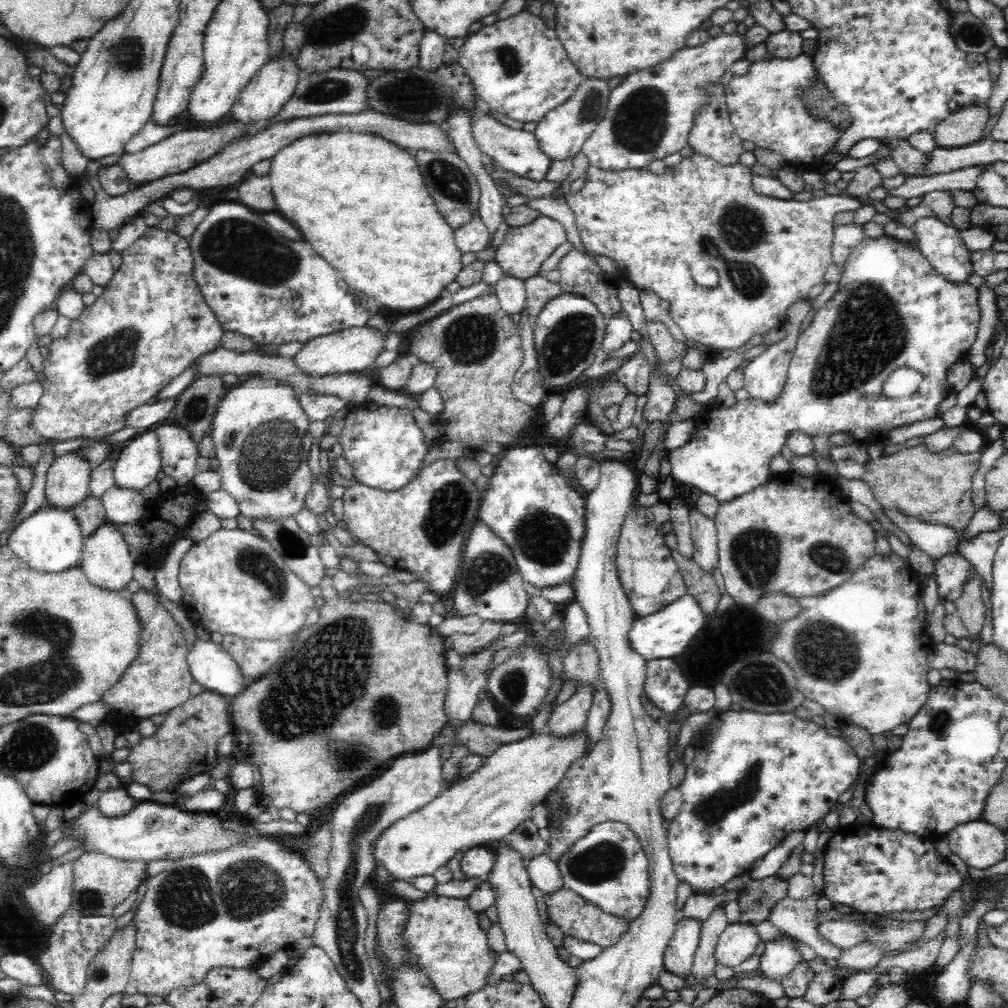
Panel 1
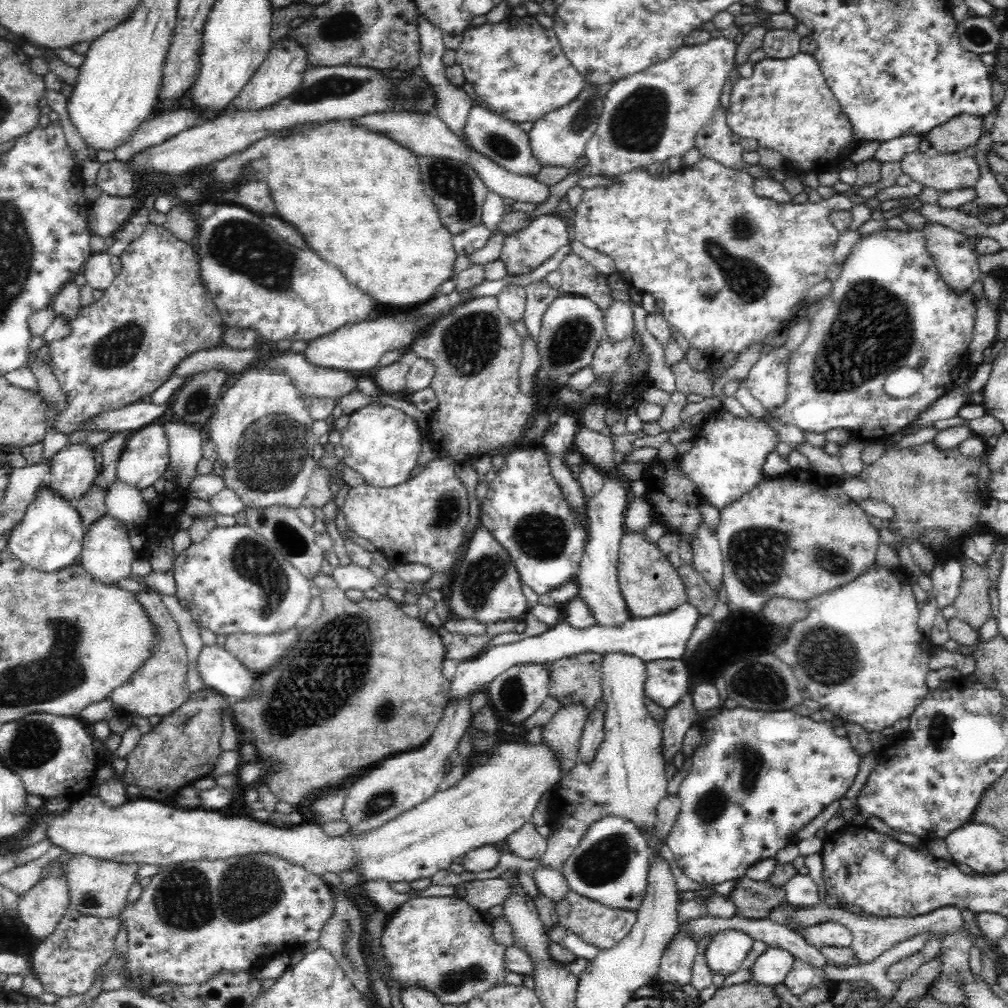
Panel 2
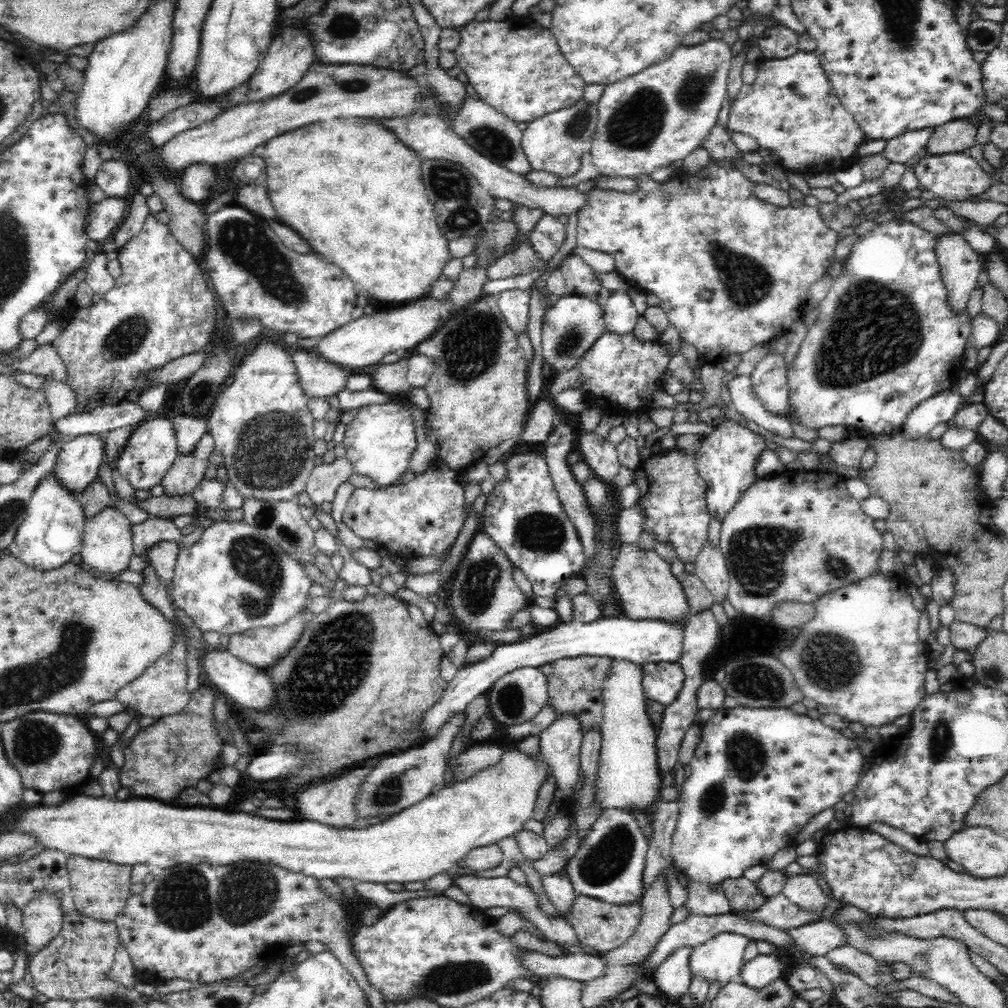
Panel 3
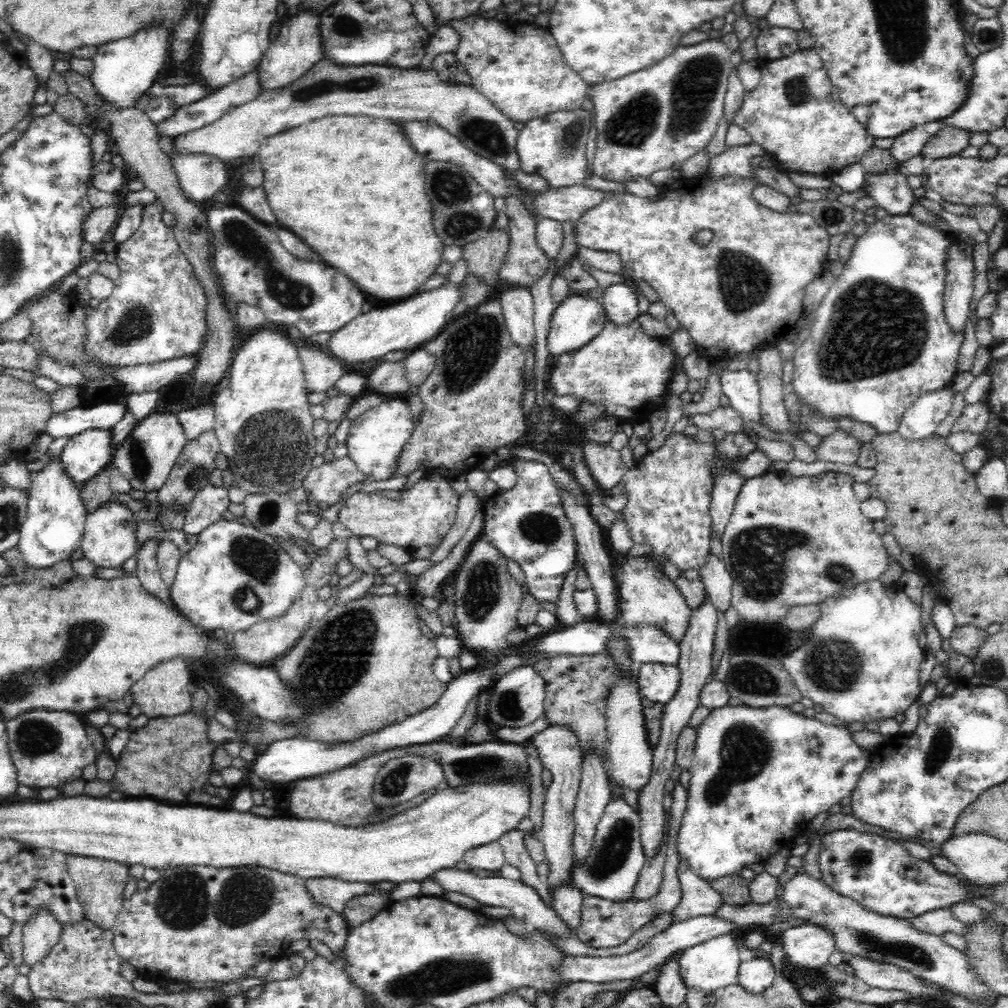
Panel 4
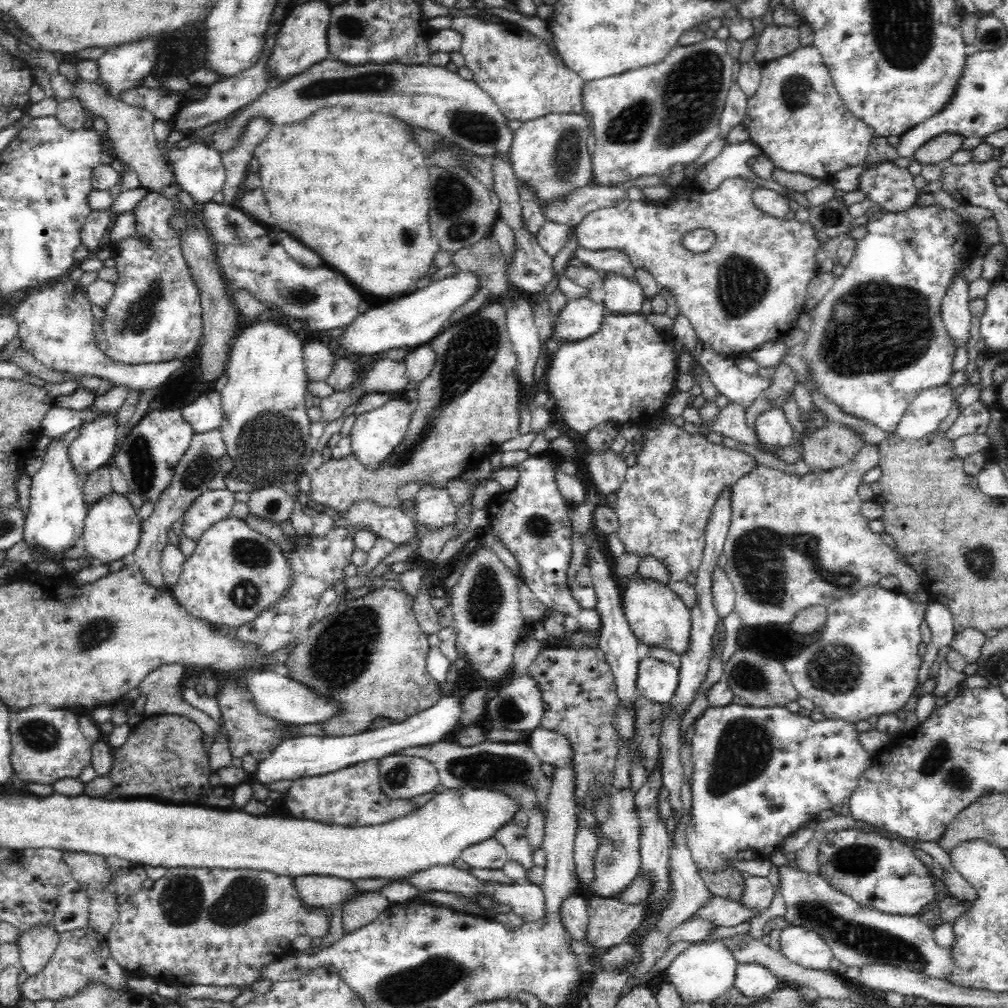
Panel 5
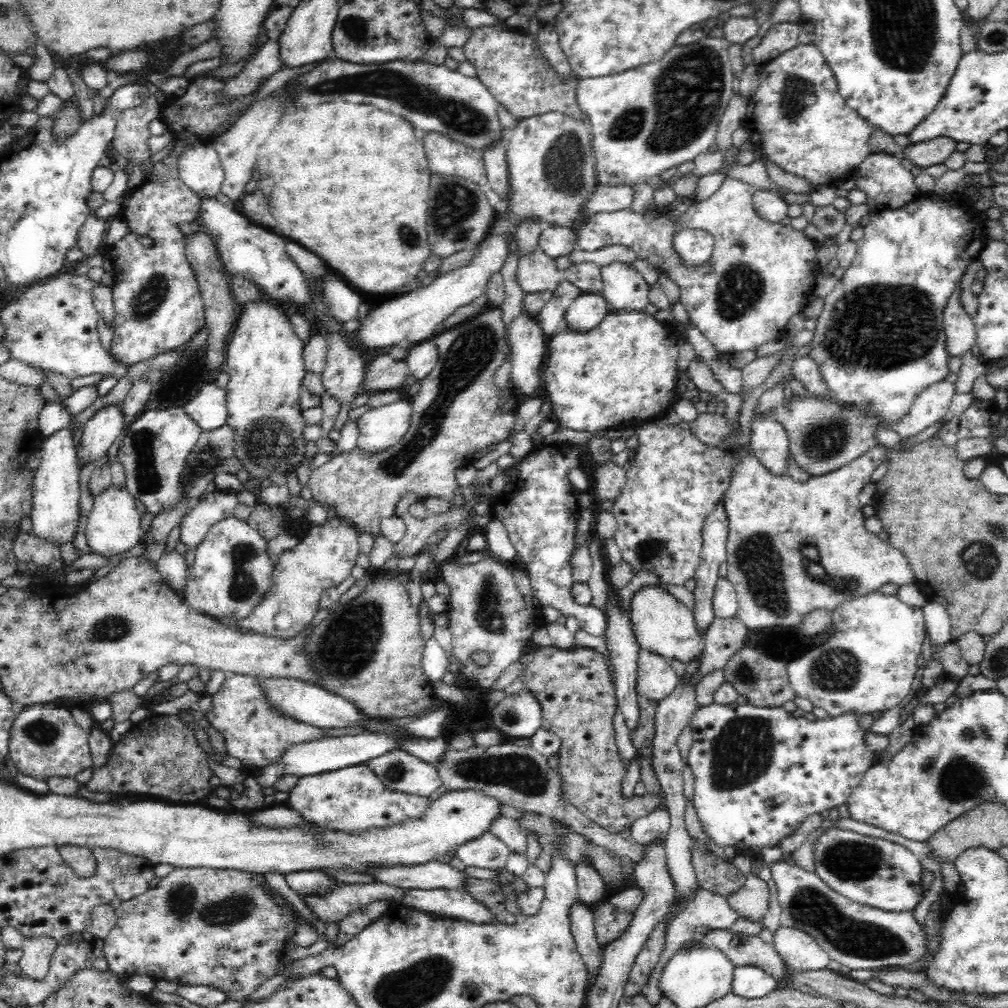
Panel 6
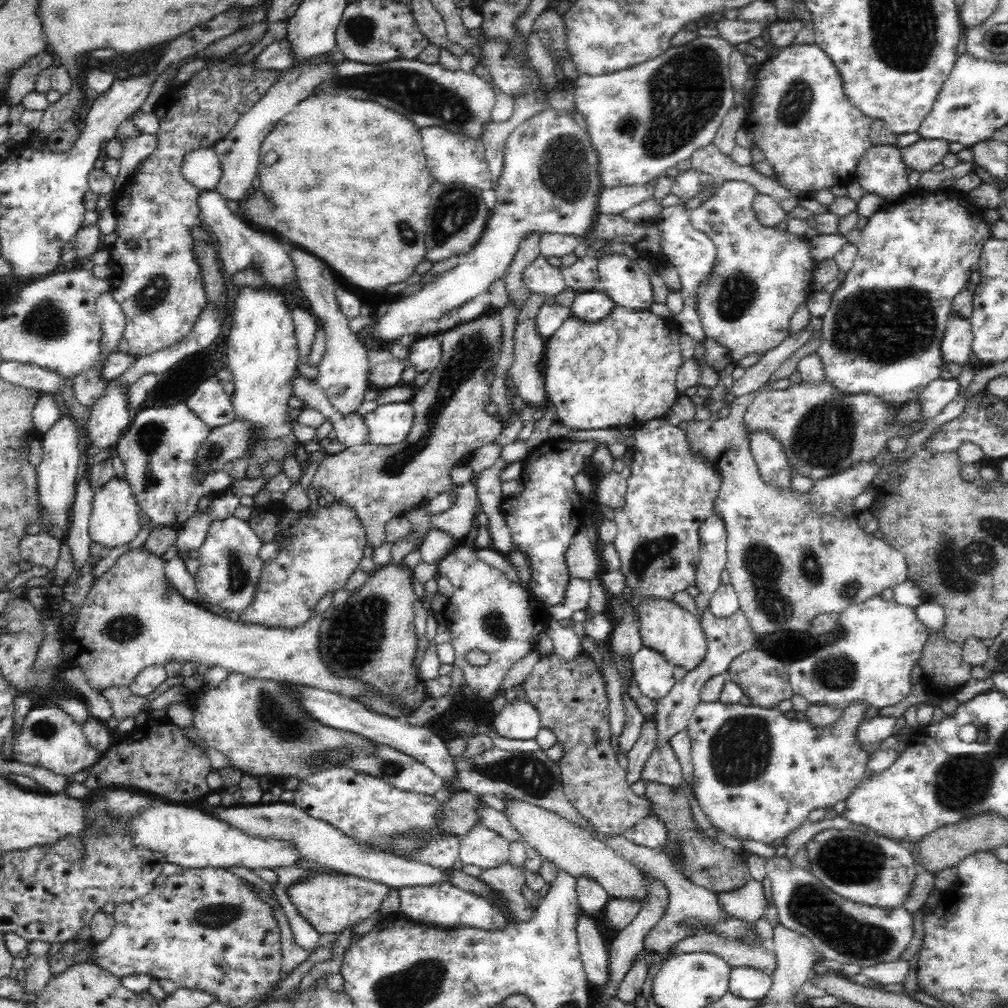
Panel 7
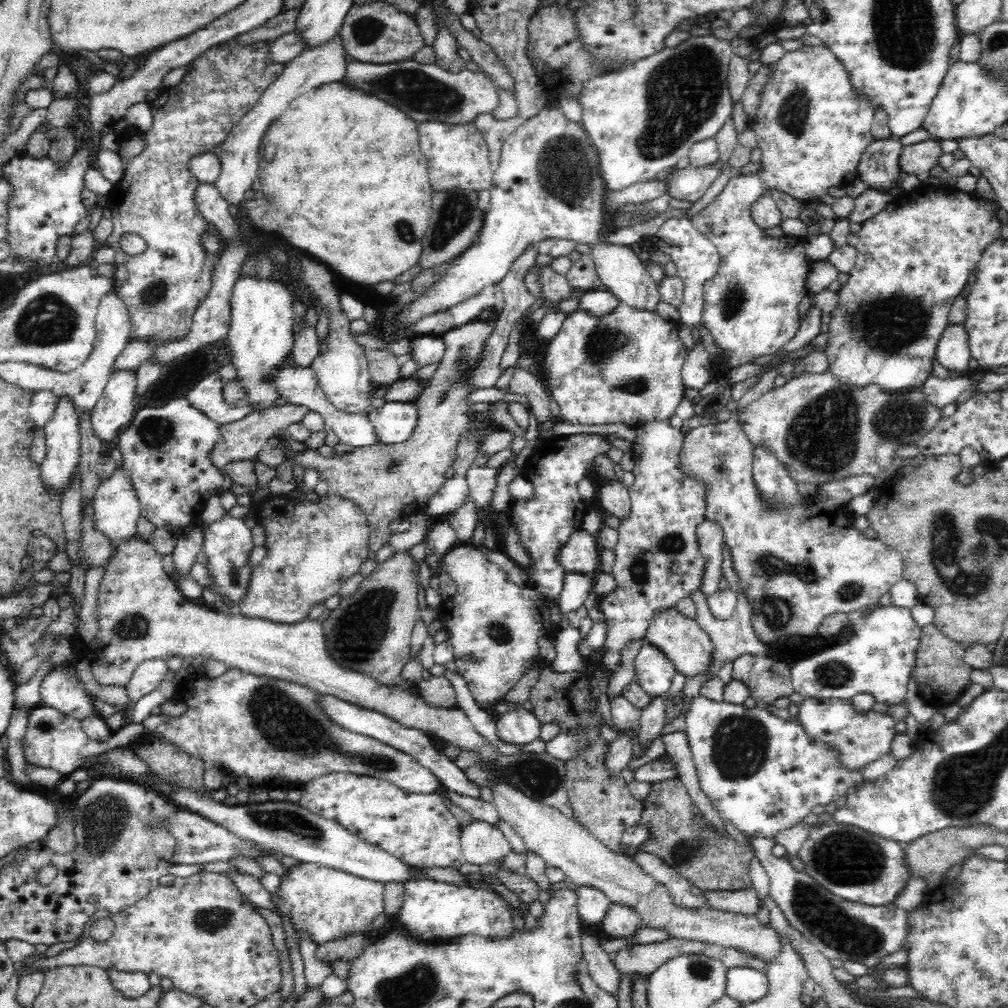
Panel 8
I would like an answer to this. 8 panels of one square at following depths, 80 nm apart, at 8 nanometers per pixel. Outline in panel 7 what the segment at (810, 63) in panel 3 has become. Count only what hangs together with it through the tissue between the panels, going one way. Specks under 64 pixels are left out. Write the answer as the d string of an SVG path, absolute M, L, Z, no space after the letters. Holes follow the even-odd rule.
M815 43L812 45L794 45L784 48L777 57L763 63L762 68L754 76L754 79L756 81L754 91L752 92L751 107L743 121L742 127L754 135L755 146L762 150L766 162L771 164L774 175L776 175L776 178L773 180L797 196L814 196L818 191L831 189L833 186L846 187L855 181L857 164L860 162L864 151L867 151L873 145L869 137L873 120L854 107L850 99L845 95L841 75L832 60L829 59L828 54Z

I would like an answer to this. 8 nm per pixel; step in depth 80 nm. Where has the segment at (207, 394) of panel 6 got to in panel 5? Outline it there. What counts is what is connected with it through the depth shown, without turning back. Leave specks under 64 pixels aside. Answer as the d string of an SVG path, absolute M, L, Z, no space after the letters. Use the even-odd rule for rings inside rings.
M212 389L198 400L181 409L184 420L192 425L194 433L211 432L220 428L224 416L221 413L221 392Z

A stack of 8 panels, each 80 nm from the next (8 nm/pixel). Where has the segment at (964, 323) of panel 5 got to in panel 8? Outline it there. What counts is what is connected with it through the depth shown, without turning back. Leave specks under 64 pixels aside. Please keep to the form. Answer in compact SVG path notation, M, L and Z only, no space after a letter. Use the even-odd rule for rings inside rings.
M947 325L936 344L934 357L948 372L967 375L968 360L971 358L967 342L968 333L963 325Z

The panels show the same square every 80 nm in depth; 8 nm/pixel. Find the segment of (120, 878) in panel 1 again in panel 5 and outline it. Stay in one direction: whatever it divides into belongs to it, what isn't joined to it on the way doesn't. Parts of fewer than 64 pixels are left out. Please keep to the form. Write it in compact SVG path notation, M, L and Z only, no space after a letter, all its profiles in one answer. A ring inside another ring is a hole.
M61 851L61 856L74 879L88 893L89 928L106 937L119 914L115 890L109 889L115 870L108 869L104 857L86 852Z

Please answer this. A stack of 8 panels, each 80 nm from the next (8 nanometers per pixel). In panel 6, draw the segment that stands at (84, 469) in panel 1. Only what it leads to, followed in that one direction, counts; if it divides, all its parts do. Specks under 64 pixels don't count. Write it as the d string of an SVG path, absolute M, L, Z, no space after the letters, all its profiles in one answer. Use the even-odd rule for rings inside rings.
M123 403L102 406L84 424L82 451L79 458L88 462L106 454L116 440L124 435L129 422L124 417Z

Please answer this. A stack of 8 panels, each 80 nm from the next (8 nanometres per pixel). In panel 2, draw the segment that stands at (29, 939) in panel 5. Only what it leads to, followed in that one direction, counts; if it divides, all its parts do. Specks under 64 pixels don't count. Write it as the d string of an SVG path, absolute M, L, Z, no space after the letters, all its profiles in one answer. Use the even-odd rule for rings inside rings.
M67 878L42 879L18 900L20 920L41 944L56 932L69 907Z

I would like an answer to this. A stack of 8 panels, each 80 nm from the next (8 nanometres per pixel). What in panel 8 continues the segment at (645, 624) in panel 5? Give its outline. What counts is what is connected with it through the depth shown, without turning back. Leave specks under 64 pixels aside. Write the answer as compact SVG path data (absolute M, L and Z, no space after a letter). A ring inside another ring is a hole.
M676 608L658 610L645 632L644 640L659 648L675 667L676 672L686 678L704 675L712 668L714 657L712 657L713 644L711 638L694 619L685 617L676 611Z

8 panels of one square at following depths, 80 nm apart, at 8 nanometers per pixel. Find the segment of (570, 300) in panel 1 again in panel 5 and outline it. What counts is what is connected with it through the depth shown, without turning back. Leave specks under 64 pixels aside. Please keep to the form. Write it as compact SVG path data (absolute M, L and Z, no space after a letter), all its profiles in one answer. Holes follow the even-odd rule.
M589 296L572 299L560 311L558 318L555 320L555 327L551 334L551 343L574 343L586 339L587 336L594 334L600 328L606 314L608 312L605 310L603 301L593 301Z

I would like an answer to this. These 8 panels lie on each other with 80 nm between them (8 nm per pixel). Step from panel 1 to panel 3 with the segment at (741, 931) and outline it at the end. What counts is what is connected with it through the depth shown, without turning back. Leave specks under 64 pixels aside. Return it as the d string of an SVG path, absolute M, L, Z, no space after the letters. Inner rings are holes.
M722 932L704 944L692 948L691 955L688 956L690 978L706 979L708 986L715 982L724 986L732 980L737 980L745 962L744 948L748 944L748 938L740 934Z

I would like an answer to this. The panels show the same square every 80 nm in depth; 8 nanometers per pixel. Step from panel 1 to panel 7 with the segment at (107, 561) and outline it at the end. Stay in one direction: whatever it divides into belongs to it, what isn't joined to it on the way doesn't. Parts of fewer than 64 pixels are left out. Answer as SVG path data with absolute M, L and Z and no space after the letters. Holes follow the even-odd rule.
M117 476L110 478L106 484L100 485L94 490L89 522L89 535L92 542L100 543L108 550L114 546L128 544L141 530L139 514L139 504L128 481Z

